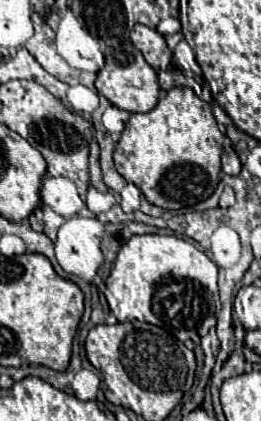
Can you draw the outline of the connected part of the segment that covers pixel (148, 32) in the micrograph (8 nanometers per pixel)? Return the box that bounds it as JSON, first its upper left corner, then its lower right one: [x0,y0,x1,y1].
[131,25,171,71]

